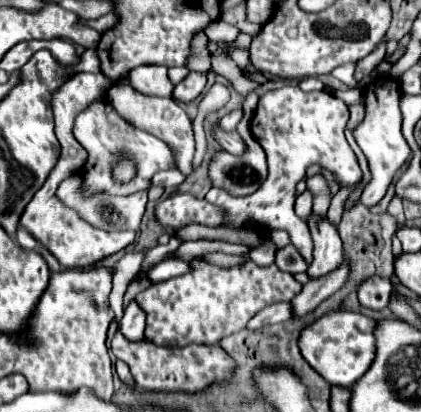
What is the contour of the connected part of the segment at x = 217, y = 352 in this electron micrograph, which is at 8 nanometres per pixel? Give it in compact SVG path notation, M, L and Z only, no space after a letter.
M118 329L112 339L112 353L116 359L122 359L142 389L156 391L200 391L210 383L228 377L234 369L234 359L220 345L186 345L186 347L158 347L146 339L128 341Z

